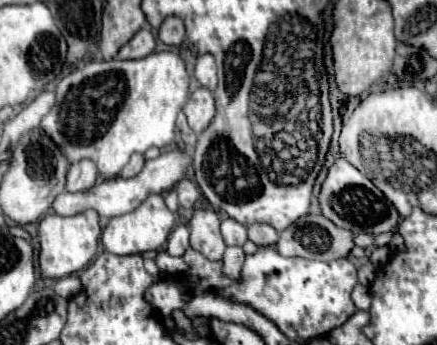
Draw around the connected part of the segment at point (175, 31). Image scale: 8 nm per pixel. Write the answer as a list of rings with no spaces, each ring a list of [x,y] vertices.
[[[167,17],[161,27],[159,27],[159,39],[165,43],[165,45],[171,45],[171,47],[177,47],[183,43],[183,37],[185,37],[185,25],[179,17]]]

